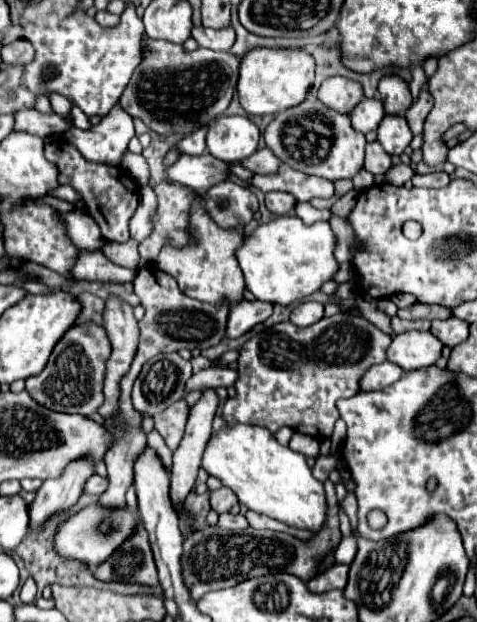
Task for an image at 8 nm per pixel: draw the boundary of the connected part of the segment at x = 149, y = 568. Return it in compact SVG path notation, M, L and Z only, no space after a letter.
M139 525L135 537L127 539L113 557L97 567L95 577L101 581L121 581L121 583L157 583L157 567L149 547L147 531Z

